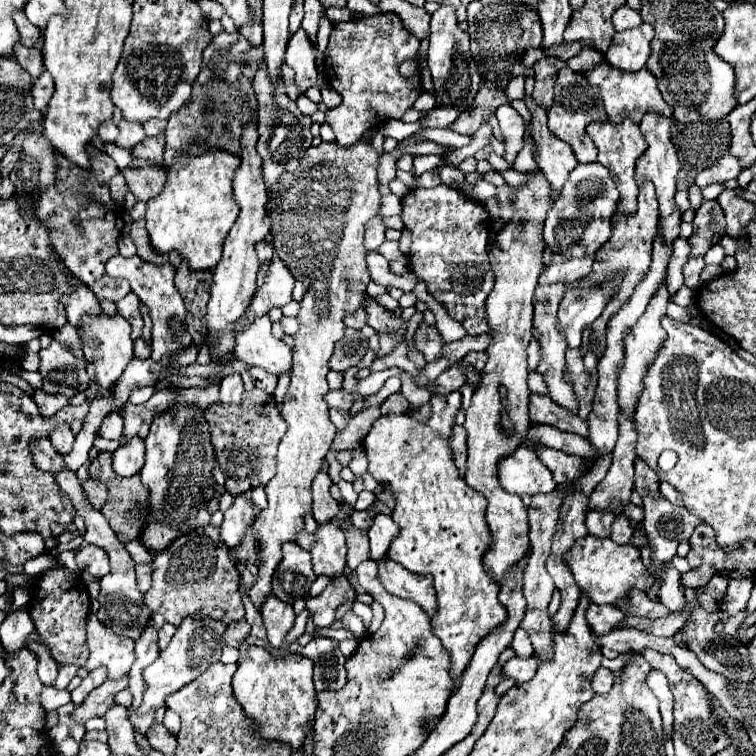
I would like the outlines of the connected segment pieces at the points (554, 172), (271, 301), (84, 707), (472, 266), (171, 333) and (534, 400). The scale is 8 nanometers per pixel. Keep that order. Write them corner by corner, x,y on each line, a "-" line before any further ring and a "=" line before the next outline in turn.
524,94
524,102
532,114
532,138
536,144
533,155
538,167
552,184
552,188
560,190
566,182
570,170
578,164
570,144
552,136
546,124
546,108
538,104
532,96
=
272,258
270,270
268,270
266,284
256,290
252,304
248,312
234,324
234,330
242,328
242,324
248,324
254,316
262,316
270,312
272,308
282,308
292,300
292,288
294,288
294,276
288,272
288,268
282,264
280,258
=
106,680
102,686
90,692
90,696
70,714
70,718
76,724
84,724
90,718
102,718
114,704
114,694
124,690
126,686
128,686
128,680
=
416,188
402,198
402,222
404,228
412,236
410,246
410,268
416,274
418,280
424,280
428,286
428,292
446,306
448,314
460,322
470,336
478,336
482,332
488,332
490,326
486,322
486,298
492,292
494,286
494,272
488,262
486,244
490,236
490,216
486,210
474,210
476,204
454,192
451,188
=
114,256
106,262
106,272
114,278
126,278
132,286
132,292
138,294
138,298
148,306
150,316
152,316
152,360
160,362
166,356
172,356
176,350
190,348
192,336
186,330
184,322
184,302
174,288
174,266
172,264
162,264
162,266
152,266
138,256
124,258
124,256
=
530,396
530,416
536,422
546,422
562,432
572,432
578,436
588,436
588,422
570,412
568,408
556,404
548,396

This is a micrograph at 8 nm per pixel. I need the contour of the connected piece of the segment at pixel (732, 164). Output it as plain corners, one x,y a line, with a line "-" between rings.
722,156
714,166
702,170
698,176
696,176
696,184
698,186
708,186
708,184
714,184
714,182
726,182
726,180
734,180
738,174
742,172
742,164
736,156

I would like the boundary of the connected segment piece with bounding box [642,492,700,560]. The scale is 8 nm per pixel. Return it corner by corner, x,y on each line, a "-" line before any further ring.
646,492
642,500
646,512
642,524
654,548
654,560
672,560
676,546
690,538
690,532
694,532
700,520
686,508
678,508
666,498
654,498
650,492

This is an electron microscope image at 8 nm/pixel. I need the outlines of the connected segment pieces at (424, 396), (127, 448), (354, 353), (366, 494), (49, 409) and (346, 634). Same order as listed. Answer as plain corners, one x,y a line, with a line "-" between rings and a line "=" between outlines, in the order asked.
402,372
401,394
413,407
420,407
429,402
432,394
425,388
420,388
415,384
414,378
407,372
=
130,440
112,454
112,470
120,478
138,474
144,466
144,440
=
346,328
346,336
336,344
328,366
330,366
330,370
346,372
348,368
358,366
358,362
366,354
366,350
368,350
368,340
362,336
362,332
=
363,490
354,505
354,509
356,511
363,511
366,510
374,501
376,495
374,492
=
36,388
36,390
32,392
32,400
36,402
38,412
40,412
44,418
54,416
58,410
62,410
64,406
68,406
68,398
66,398
66,396
58,396
58,394
50,396
50,394
44,394
40,388
=
332,627
327,628
316,628
315,629
315,637
325,636
328,638
332,638
338,642
343,640
355,640
358,641
359,638
356,638
352,632
346,630
345,628
341,629
333,629

